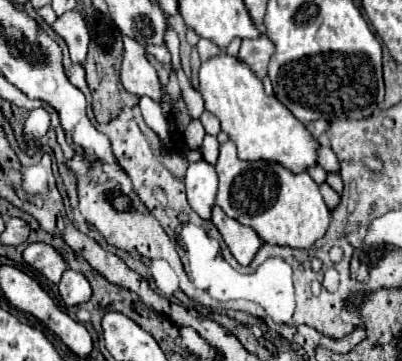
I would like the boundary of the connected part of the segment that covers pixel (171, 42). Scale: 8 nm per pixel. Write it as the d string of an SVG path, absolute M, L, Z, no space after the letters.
M169 26L167 28L167 32L165 32L165 46L169 48L169 52L173 54L173 64L177 64L177 60L179 60L179 38L177 38L177 32Z

